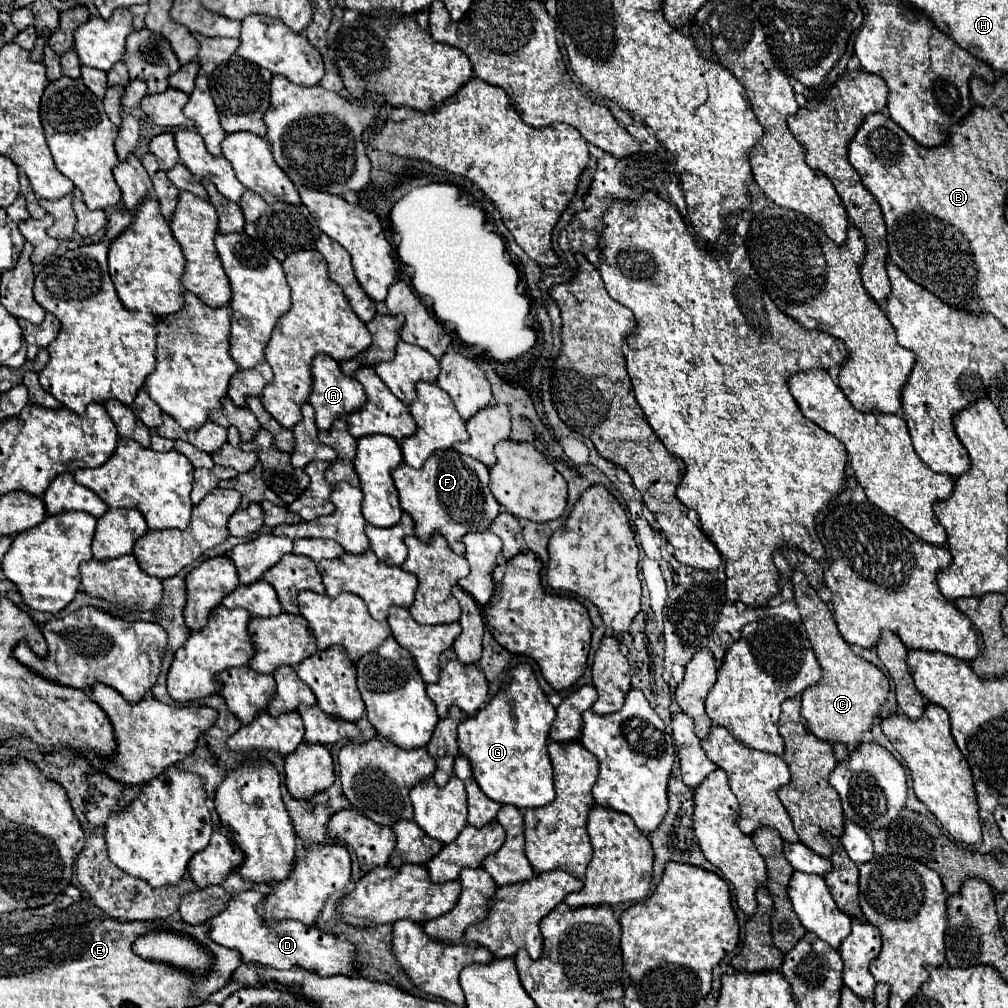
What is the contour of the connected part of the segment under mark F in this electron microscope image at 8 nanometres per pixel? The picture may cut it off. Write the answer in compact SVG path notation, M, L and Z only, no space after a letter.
M455 450L433 452L419 470L399 464L391 470L391 478L399 492L403 512L415 522L415 536L419 540L429 540L437 532L457 554L465 552L461 538L467 532L487 530L501 508L489 490L489 468Z

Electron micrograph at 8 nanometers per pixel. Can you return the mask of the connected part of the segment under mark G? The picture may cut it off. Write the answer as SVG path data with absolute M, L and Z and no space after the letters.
M517 664L509 674L491 702L459 724L459 752L471 760L473 776L491 800L525 810L551 804L555 798L553 766L547 752L555 708L543 694L529 664Z

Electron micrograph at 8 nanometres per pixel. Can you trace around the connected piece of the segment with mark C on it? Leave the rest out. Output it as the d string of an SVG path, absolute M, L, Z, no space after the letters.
M795 570L791 574L791 584L795 604L801 612L801 622L805 624L815 658L821 666L821 684L805 688L801 694L801 716L807 720L809 730L817 738L827 742L843 742L849 748L855 748L863 740L863 734L871 730L873 718L879 712L881 704L885 704L889 680L875 664L857 656L843 640L829 606L817 596L815 588L809 584L803 572Z

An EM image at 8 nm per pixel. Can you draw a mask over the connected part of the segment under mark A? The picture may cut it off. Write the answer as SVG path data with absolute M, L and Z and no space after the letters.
M317 354L313 360L313 390L309 394L309 404L315 408L317 428L329 430L337 416L347 416L351 412L357 412L359 408L363 408L363 402L365 402L365 390L359 384L359 380L353 376L345 376L339 364L331 356Z

